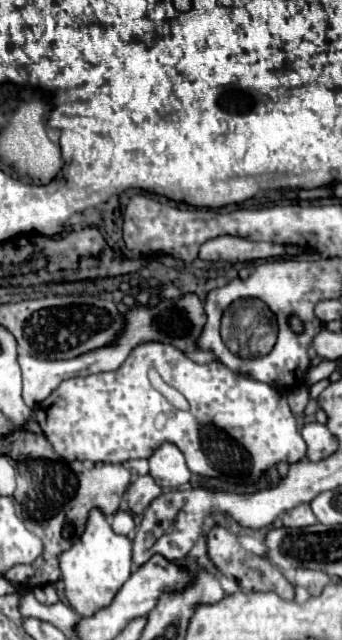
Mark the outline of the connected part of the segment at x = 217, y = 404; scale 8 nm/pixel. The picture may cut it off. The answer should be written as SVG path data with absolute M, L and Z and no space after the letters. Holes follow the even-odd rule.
M149 341L137 345L125 363L115 371L105 371L89 377L73 377L63 381L51 397L40 403L34 418L37 422L39 413L43 413L41 429L47 441L53 445L55 453L65 461L93 461L93 463L123 463L129 459L149 459L151 453L163 443L173 443L185 455L187 467L191 473L201 477L225 479L229 483L257 483L261 475L277 467L279 463L297 463L305 459L307 445L297 429L295 415L287 405L287 395L279 393L271 385L261 381L243 379L235 375L223 363L205 363L199 365L185 357L173 345L165 345L159 341ZM157 369L165 383L175 387L187 401L189 411L179 411L169 401L157 393L149 379L147 371Z

